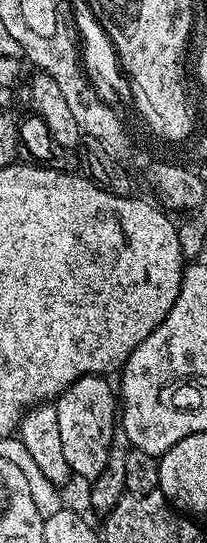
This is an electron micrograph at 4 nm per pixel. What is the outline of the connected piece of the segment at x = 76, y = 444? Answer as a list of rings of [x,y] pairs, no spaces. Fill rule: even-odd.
[[[87,374],[74,380],[74,384],[70,384],[70,388],[66,388],[54,402],[62,436],[62,453],[77,479],[91,480],[100,475],[110,456],[112,437],[118,433],[118,394],[113,383],[111,386],[108,382],[111,381],[107,377]]]

